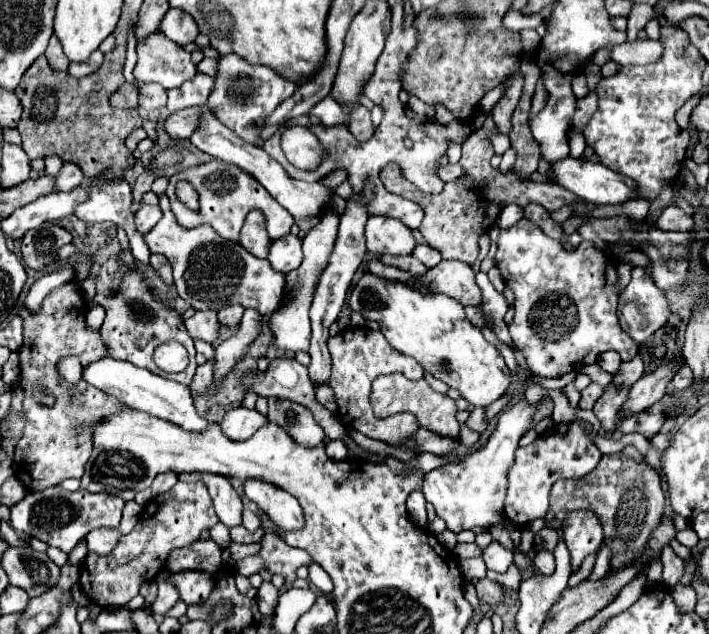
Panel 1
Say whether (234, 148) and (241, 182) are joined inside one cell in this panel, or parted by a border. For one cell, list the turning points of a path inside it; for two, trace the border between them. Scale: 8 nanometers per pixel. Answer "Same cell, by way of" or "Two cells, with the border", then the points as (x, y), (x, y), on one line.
Two cells, with the border (217, 159), (229, 162), (231, 165), (236, 165), (239, 169), (245, 170), (248, 174), (251, 174), (251, 177), (256, 178), (259, 185), (261, 185)

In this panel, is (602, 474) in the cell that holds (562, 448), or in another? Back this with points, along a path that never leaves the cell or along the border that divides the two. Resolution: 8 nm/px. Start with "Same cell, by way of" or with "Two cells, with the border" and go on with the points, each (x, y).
Two cells, with the border (545, 519), (548, 513), (552, 486), (559, 479), (583, 478), (586, 474), (589, 474), (591, 469), (596, 468), (600, 456)

